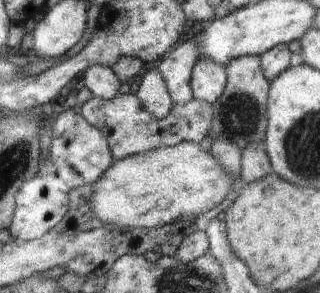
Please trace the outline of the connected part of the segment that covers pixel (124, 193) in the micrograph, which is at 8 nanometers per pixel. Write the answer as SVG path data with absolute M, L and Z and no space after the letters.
M177 142L173 146L163 146L156 149L148 149L122 160L114 160L104 175L100 176L94 184L90 184L90 208L94 216L104 225L118 227L119 229L140 228L152 230L177 221L198 219L212 208L220 206L226 196L242 185L242 181L236 176L230 176L214 154L204 148L201 143Z

